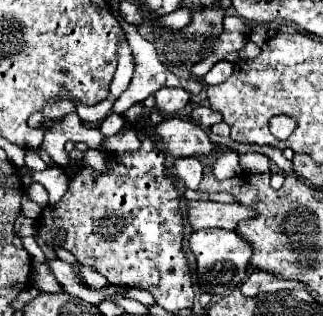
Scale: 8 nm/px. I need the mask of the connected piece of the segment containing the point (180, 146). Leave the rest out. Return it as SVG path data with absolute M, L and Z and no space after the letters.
M167 118L153 132L163 148L175 156L211 156L217 152L205 130L189 120Z

